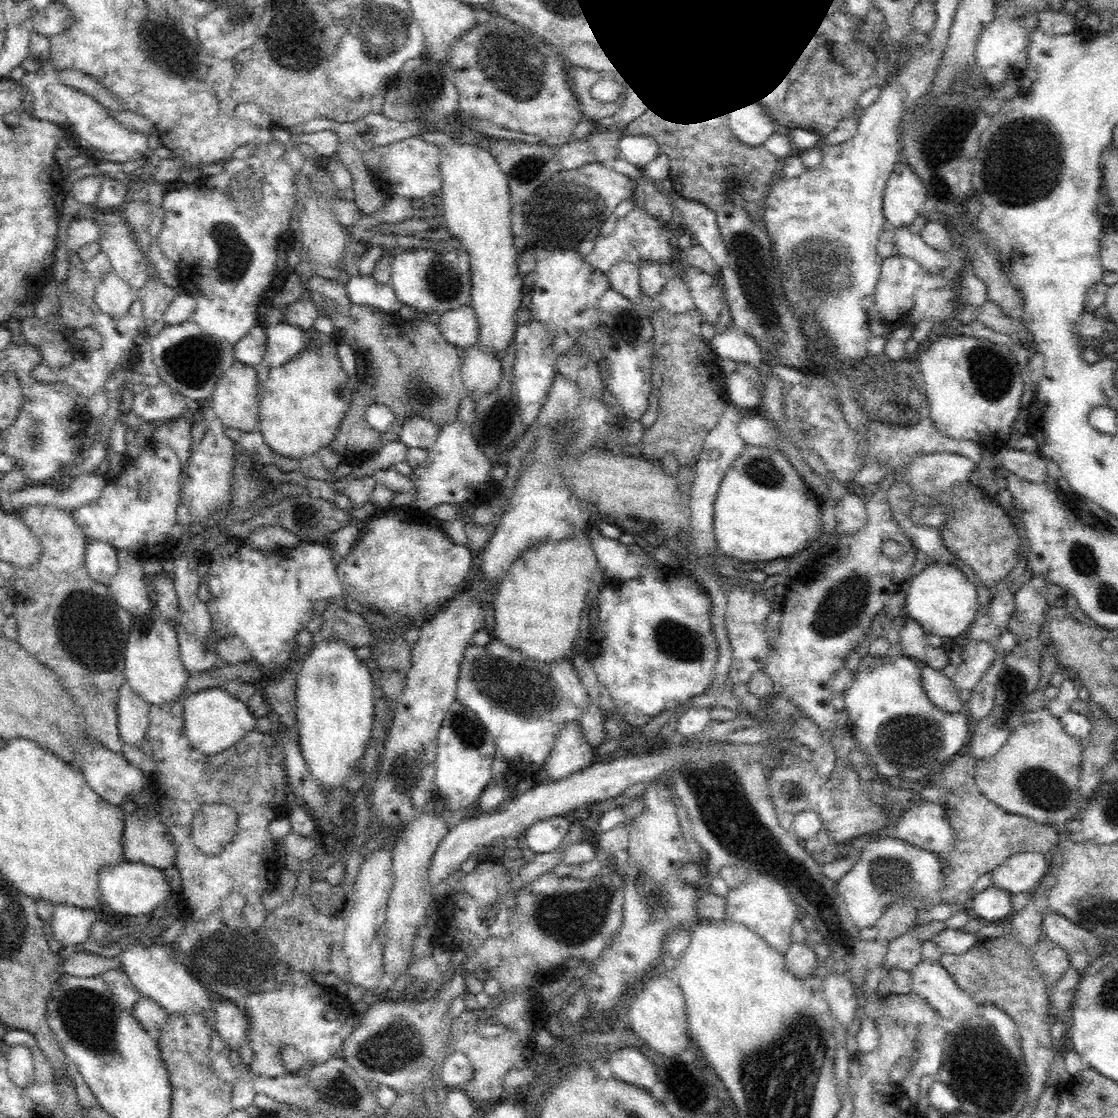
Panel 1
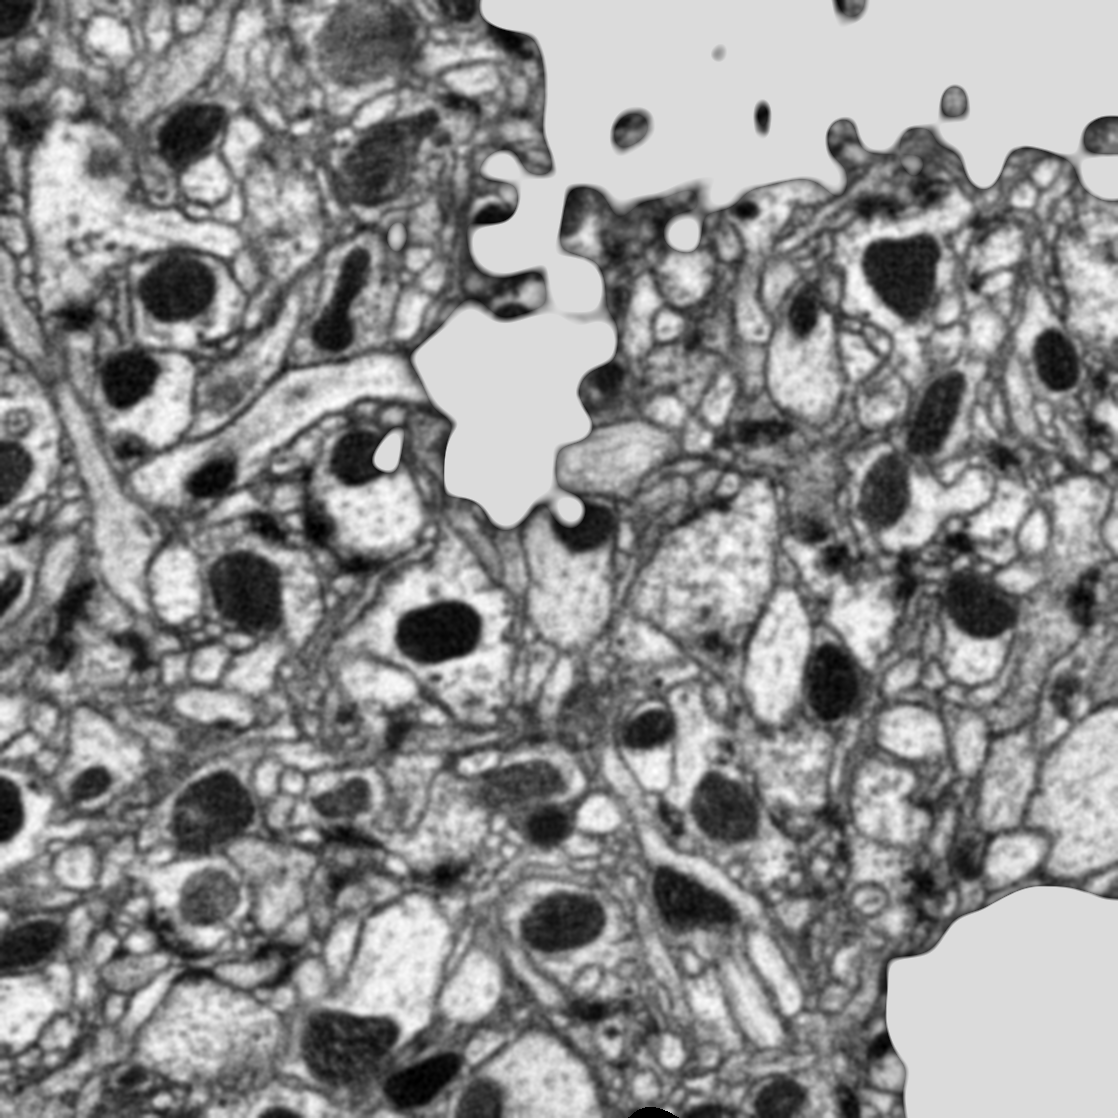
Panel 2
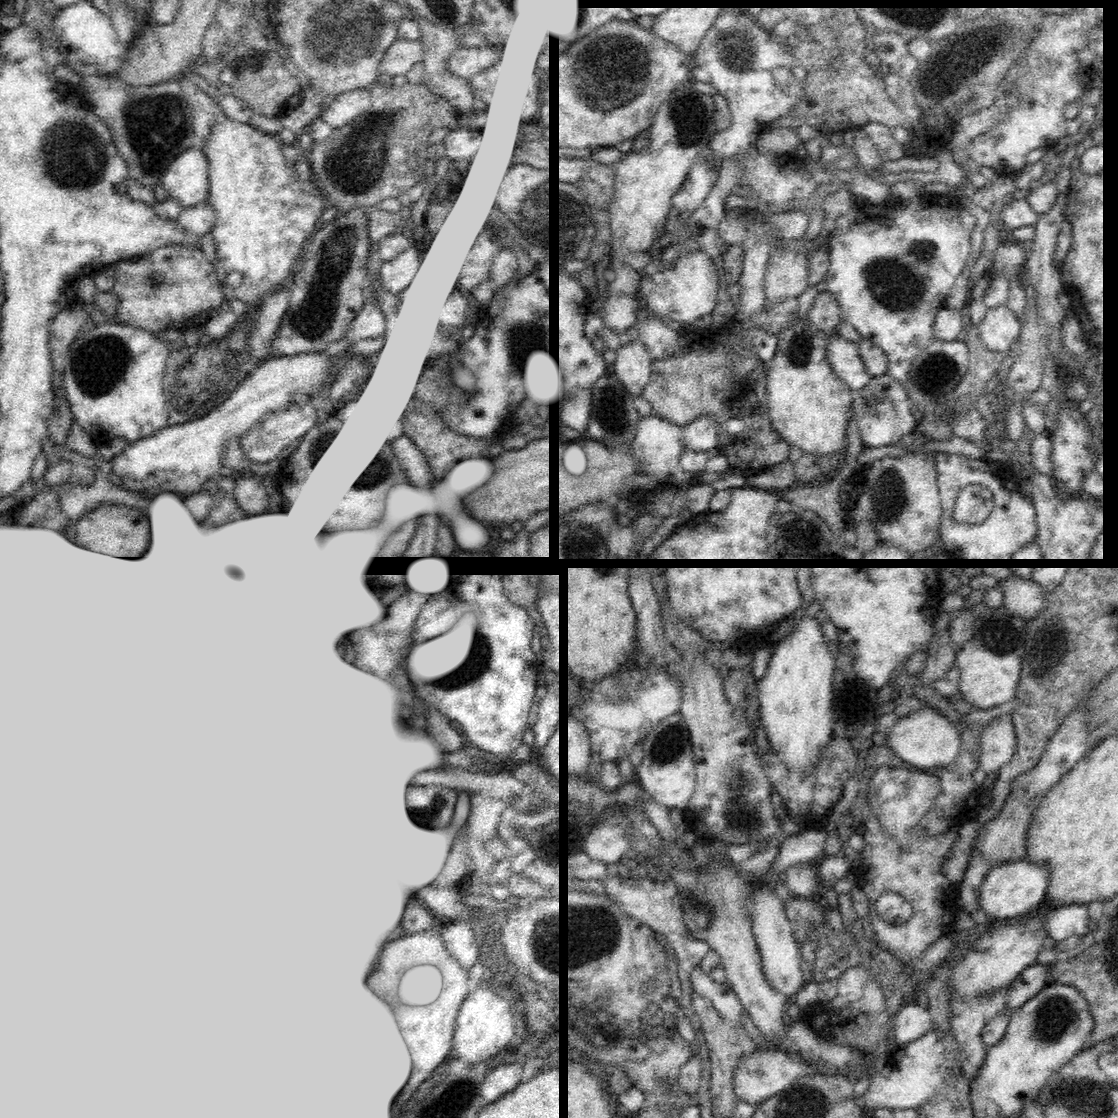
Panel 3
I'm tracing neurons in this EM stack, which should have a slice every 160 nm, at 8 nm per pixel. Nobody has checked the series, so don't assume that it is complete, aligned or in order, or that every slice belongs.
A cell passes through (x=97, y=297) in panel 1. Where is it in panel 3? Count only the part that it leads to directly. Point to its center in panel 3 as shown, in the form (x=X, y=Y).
(x=1001, y=329)

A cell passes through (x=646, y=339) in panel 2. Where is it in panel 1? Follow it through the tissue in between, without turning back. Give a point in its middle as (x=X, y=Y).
(x=480, y=373)

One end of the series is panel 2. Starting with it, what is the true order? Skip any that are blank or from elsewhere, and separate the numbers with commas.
2, 3, 1

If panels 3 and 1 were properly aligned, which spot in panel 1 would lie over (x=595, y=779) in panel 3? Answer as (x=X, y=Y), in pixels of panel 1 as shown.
(x=544, y=765)

